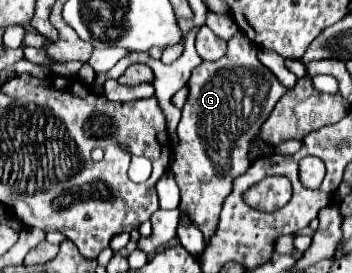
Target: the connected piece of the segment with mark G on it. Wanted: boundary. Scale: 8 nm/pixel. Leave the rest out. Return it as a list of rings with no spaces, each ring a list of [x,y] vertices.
[[[237,33],[229,41],[225,57],[211,63],[203,61],[193,69],[185,87],[189,95],[177,127],[179,145],[171,161],[171,173],[181,189],[181,217],[187,215],[203,231],[205,241],[209,241],[217,229],[221,205],[231,193],[233,179],[243,175],[251,165],[249,141],[257,135],[287,89],[275,81],[269,69],[259,65],[257,47],[245,33]]]

